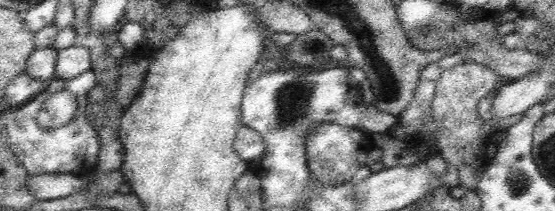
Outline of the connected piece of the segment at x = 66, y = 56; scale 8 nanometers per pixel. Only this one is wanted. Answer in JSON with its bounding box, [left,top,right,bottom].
[54,45,92,80]

